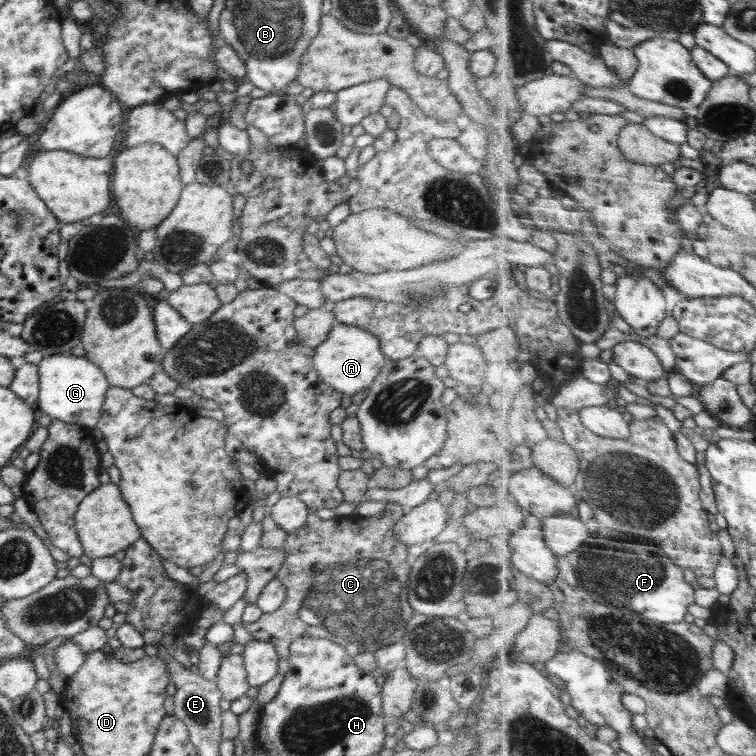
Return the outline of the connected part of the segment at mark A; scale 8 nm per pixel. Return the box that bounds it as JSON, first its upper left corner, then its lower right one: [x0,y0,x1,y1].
[313,322,389,397]

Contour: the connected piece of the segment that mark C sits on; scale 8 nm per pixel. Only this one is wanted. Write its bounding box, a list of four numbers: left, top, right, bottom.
[243,503,416,675]

